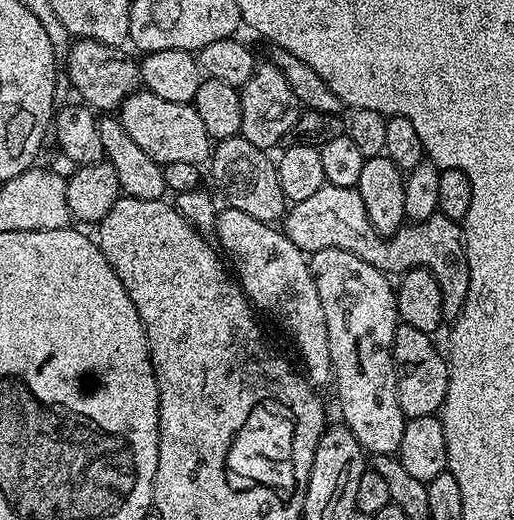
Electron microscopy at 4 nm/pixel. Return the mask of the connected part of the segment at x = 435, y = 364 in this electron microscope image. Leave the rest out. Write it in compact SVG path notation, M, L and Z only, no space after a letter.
M405 324L398 325L394 333L394 371L398 377L396 388L402 415L407 420L429 414L437 415L446 399L450 367L443 351L441 354L434 347L434 341L431 335L420 332L420 328Z

